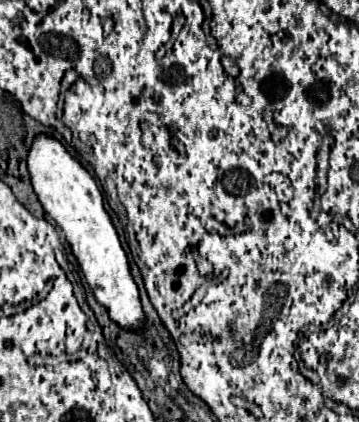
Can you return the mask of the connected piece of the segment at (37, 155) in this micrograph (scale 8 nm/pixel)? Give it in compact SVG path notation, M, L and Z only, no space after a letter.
M42 132L34 138L30 150L28 150L28 172L30 172L30 178L32 178L32 186L34 186L34 192L38 194L38 200L40 204L44 206L46 214L50 216L50 220L56 222L56 226L62 230L62 234L66 236L70 248L72 248L72 254L76 256L80 268L82 268L82 274L86 278L86 282L90 284L96 300L108 308L110 312L110 318L120 326L120 328L126 328L126 330L142 330L142 324L144 324L144 312L142 312L142 306L140 306L140 298L138 298L138 286L136 282L132 280L132 274L130 274L130 266L128 266L128 256L124 252L124 248L120 246L120 240L118 240L118 234L116 234L116 228L110 220L110 216L106 214L104 210L104 200L102 200L102 192L98 190L98 184L96 180L90 176L90 172L64 148L64 144L60 140L56 140L54 136Z

